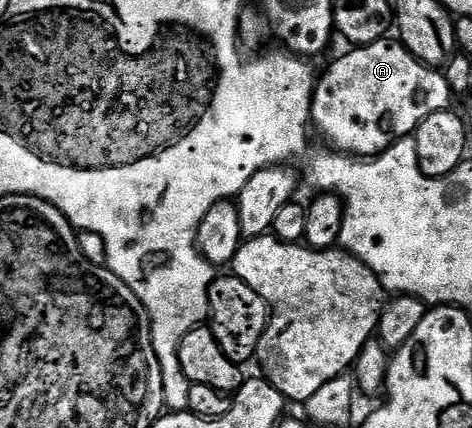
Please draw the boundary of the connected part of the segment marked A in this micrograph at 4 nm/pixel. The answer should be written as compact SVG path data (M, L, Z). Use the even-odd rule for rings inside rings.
M388 37L379 39L370 46L346 49L342 58L337 58L325 70L325 75L316 79L313 88L312 125L330 142L334 151L345 156L376 156L388 146L394 146L401 138L410 137L431 112L450 109L455 95L440 69L421 62L399 40L389 42Z

